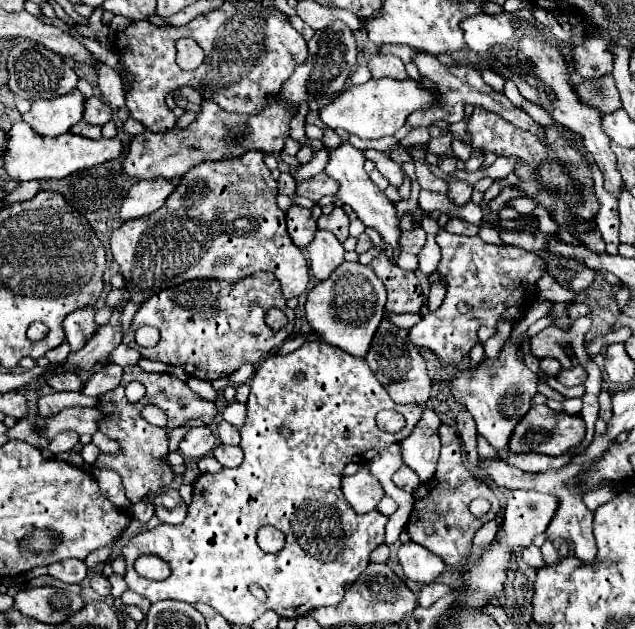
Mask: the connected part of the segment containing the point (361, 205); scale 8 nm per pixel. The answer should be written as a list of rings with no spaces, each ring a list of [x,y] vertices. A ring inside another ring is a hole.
[[[342,142],[338,148],[328,148],[328,164],[326,164],[326,174],[330,178],[334,178],[338,182],[338,198],[348,204],[356,216],[370,228],[376,228],[384,242],[396,252],[398,250],[398,236],[400,236],[400,228],[398,228],[398,220],[394,216],[394,204],[386,198],[384,192],[380,192],[376,188],[376,184],[370,180],[370,176],[366,176],[366,170],[364,170],[364,154],[360,150],[356,150],[350,142]]]

